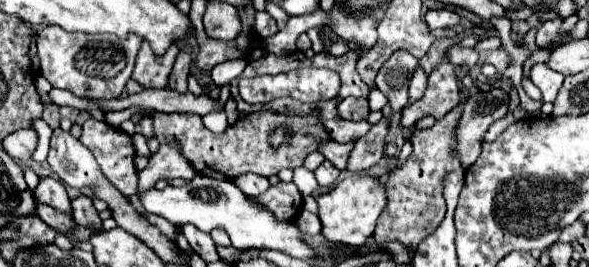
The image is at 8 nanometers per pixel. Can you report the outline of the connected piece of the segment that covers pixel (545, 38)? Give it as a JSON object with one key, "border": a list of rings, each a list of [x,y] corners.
{"border":[[[557,17],[557,19],[551,19],[551,21],[545,21],[545,23],[539,27],[537,35],[535,35],[537,47],[545,47],[545,45],[549,45],[551,41],[555,41],[555,39],[559,37],[559,27],[561,27],[561,19],[559,19],[559,17]]]}

